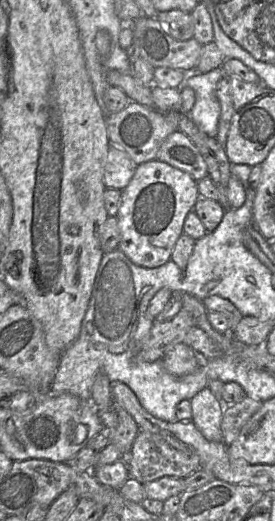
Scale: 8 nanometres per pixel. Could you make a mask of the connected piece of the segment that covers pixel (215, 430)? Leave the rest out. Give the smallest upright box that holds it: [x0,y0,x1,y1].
[191,388,224,442]

